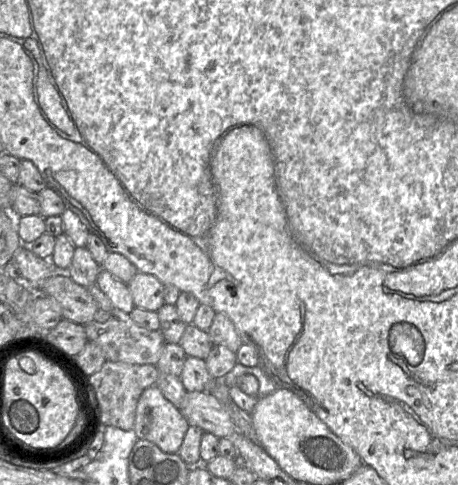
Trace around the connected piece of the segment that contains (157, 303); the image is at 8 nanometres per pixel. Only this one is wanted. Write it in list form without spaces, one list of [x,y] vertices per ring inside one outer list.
[[[138,272],[127,286],[134,302],[134,308],[158,312],[165,304],[164,285],[153,275]]]

